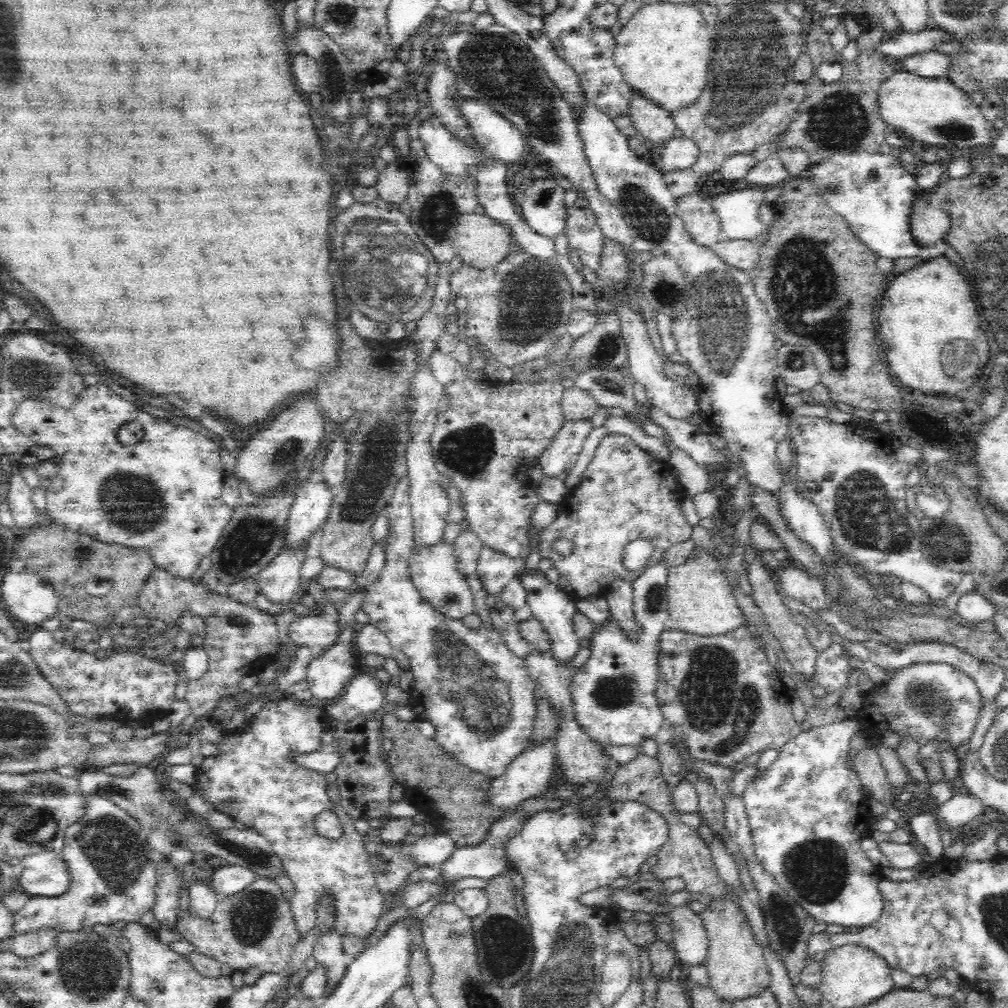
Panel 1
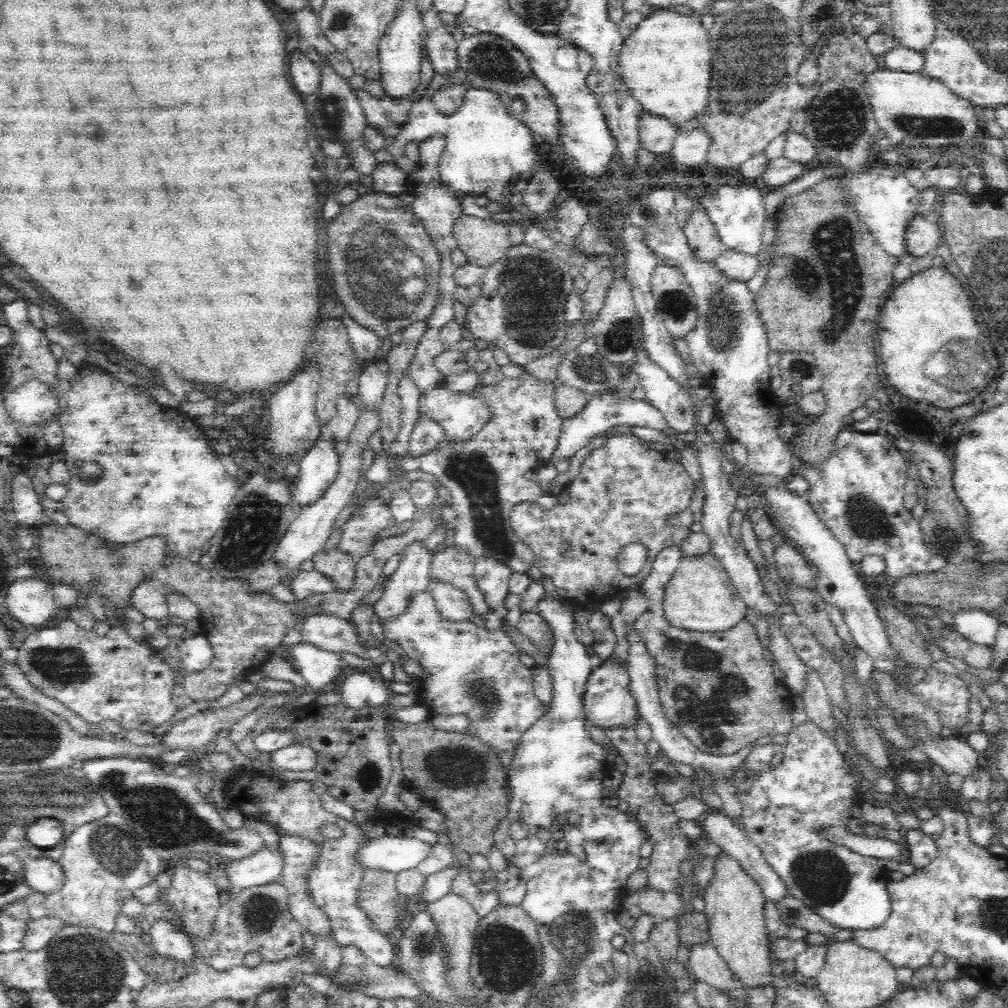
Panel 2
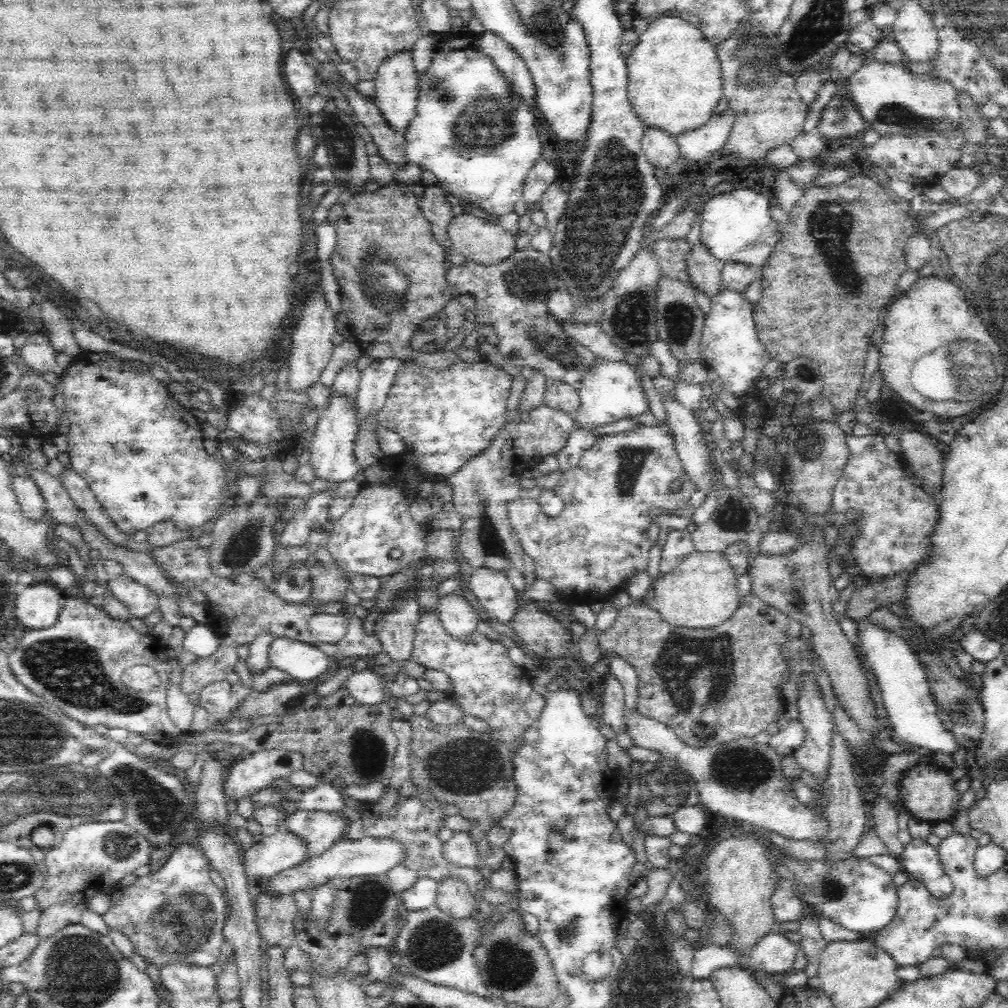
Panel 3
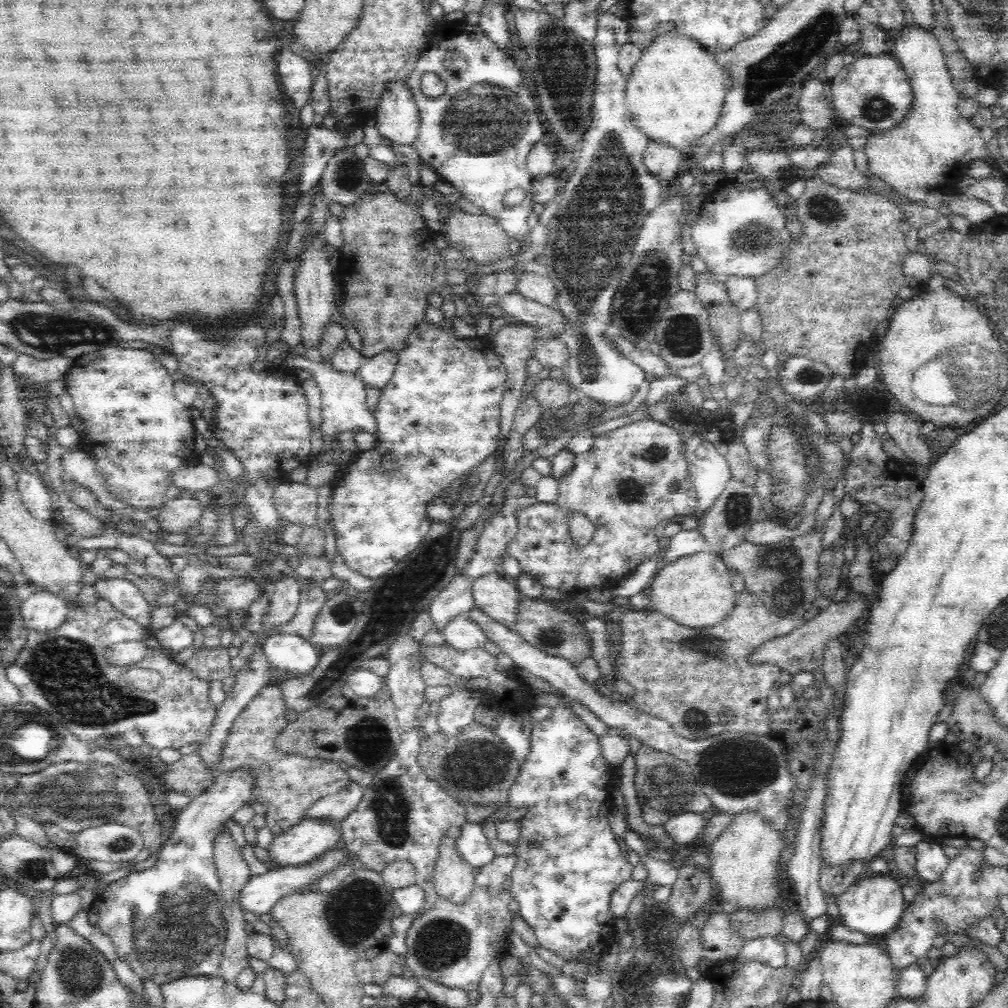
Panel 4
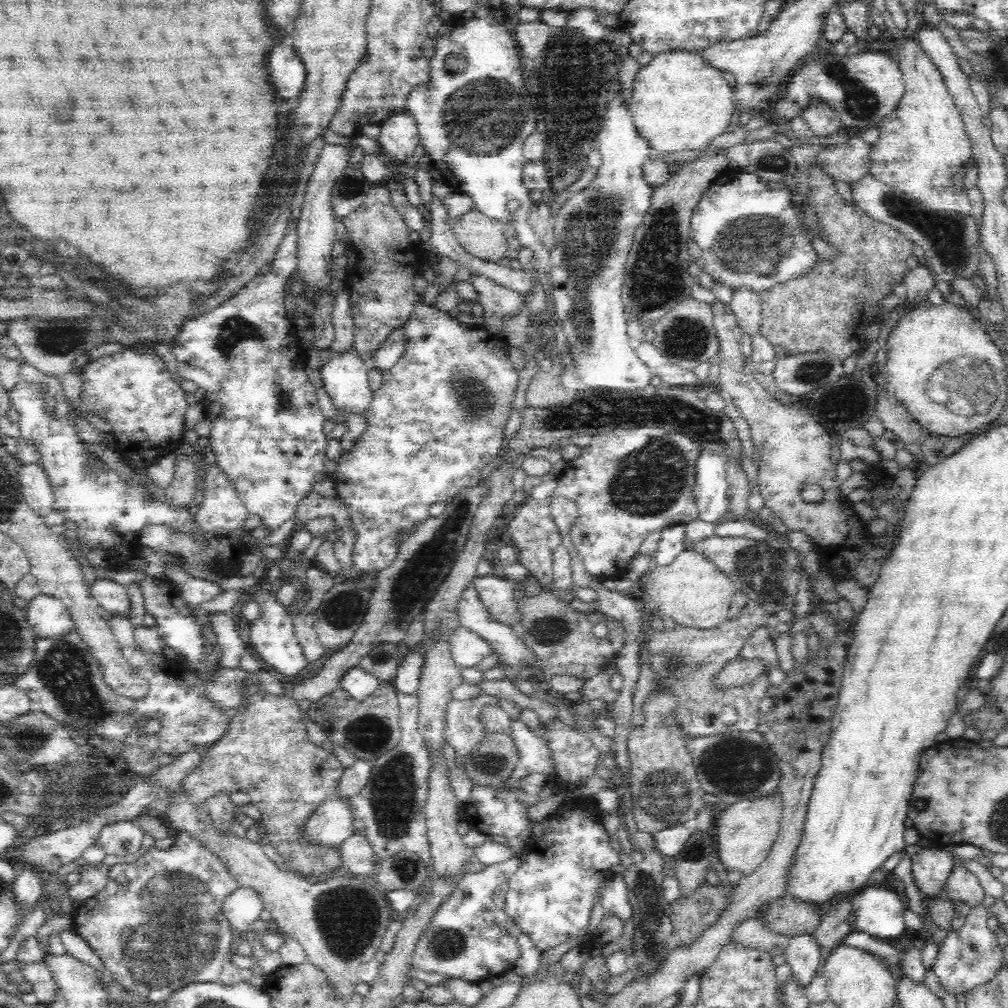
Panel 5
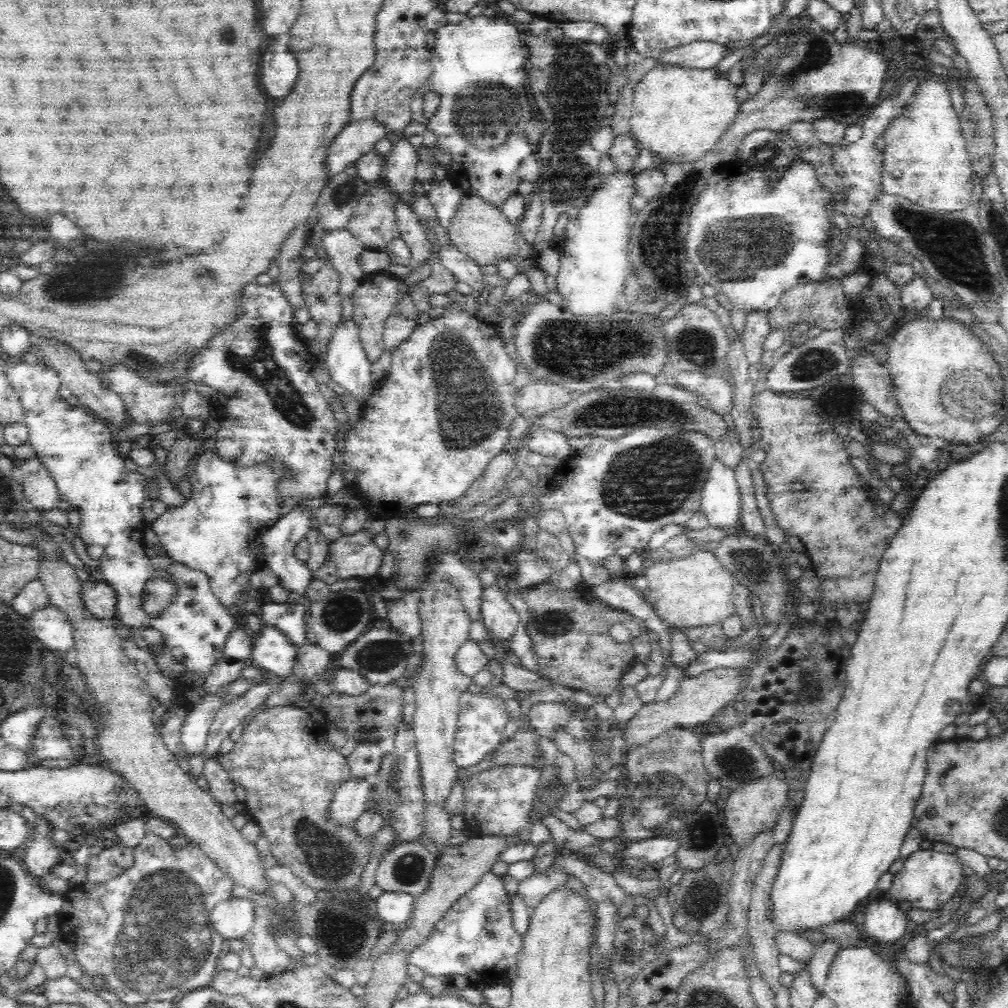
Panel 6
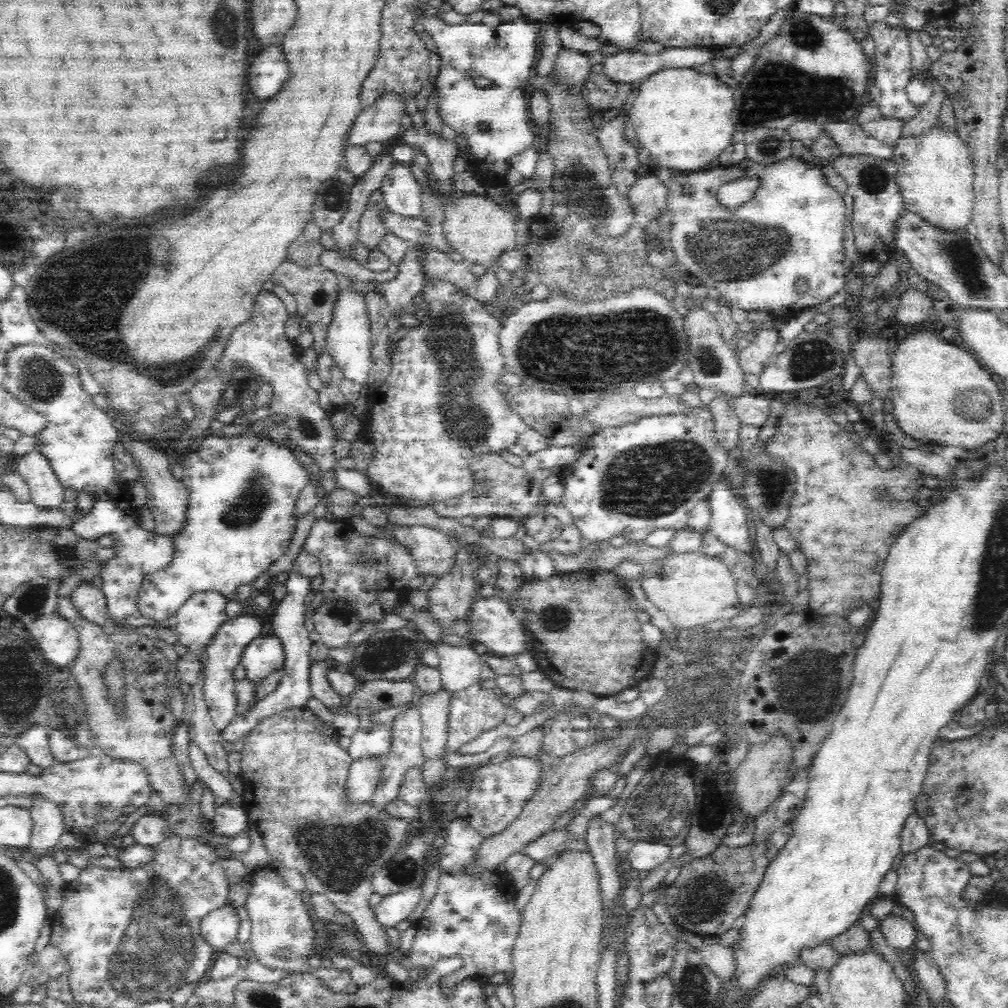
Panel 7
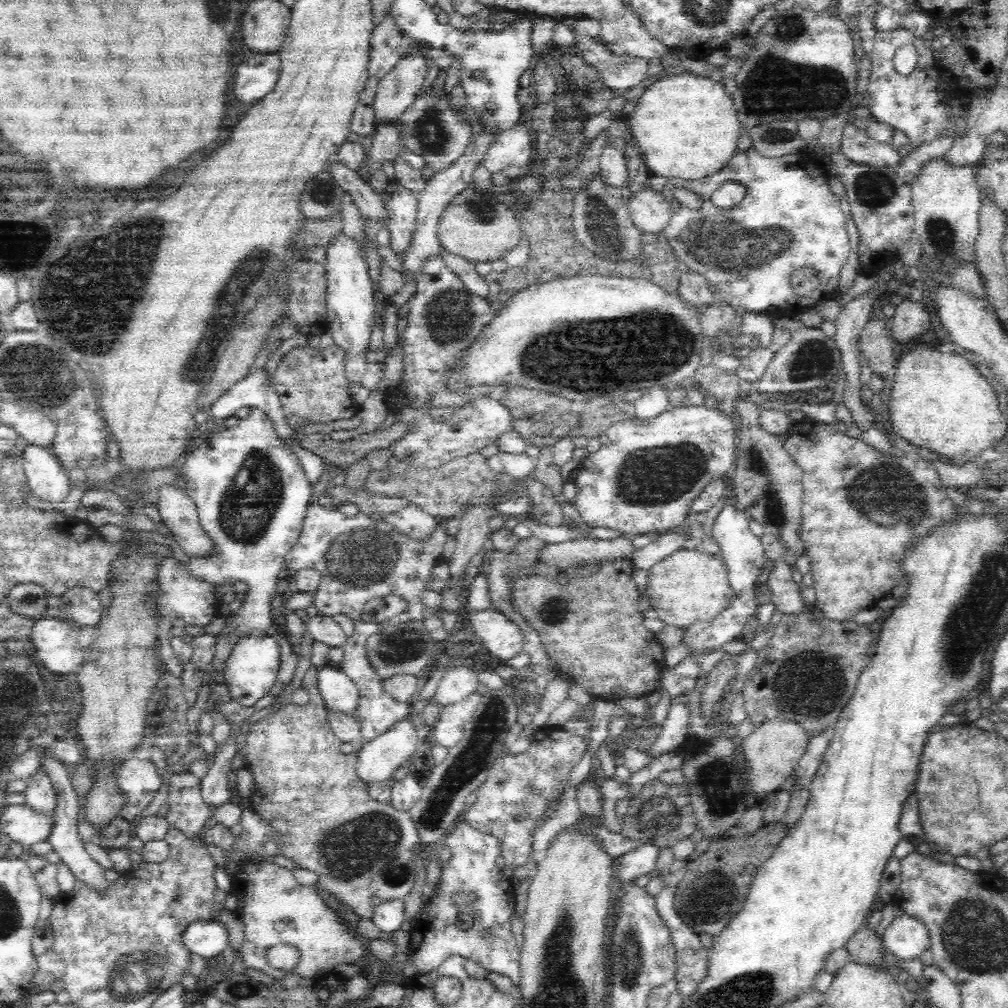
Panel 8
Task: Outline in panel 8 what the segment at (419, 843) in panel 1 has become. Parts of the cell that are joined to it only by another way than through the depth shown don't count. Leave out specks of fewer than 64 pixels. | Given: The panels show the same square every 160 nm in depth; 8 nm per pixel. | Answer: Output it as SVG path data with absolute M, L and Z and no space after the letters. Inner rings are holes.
M216 919L195 922L185 931L182 941L186 949L205 960L218 960L218 956L229 946L228 929Z

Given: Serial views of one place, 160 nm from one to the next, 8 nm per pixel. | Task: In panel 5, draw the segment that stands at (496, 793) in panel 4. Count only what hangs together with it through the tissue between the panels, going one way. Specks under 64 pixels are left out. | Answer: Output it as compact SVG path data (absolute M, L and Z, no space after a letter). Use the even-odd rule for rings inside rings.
M486 733L464 759L457 762L471 780L472 786L501 787L518 762L518 749L508 733Z

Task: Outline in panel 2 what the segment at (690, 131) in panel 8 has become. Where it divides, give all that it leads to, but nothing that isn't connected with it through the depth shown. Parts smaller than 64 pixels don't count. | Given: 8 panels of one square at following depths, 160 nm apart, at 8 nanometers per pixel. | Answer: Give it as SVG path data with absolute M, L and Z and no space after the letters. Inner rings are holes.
M659 8L642 18L636 30L624 38L618 54L621 79L643 108L639 118L640 146L653 154L670 153L676 140L678 124L694 119L704 110L708 100L708 84L712 74L712 51L707 30L702 27L698 14L682 15L676 11Z

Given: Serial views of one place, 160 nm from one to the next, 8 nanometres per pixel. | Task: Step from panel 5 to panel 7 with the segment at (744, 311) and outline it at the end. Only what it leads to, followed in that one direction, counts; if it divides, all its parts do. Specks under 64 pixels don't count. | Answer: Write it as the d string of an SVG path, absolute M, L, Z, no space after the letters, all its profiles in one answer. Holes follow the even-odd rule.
M754 330L756 337L749 346L740 351L739 366L743 373L762 375L768 361L774 356L779 334L774 330Z

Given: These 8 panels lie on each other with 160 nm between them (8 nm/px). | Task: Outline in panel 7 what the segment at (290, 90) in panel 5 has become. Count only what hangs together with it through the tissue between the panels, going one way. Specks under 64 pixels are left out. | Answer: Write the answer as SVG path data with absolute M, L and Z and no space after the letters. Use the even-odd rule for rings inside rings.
M268 46L266 50L262 50L248 70L248 84L252 94L258 98L276 96L288 80L288 68L282 46Z

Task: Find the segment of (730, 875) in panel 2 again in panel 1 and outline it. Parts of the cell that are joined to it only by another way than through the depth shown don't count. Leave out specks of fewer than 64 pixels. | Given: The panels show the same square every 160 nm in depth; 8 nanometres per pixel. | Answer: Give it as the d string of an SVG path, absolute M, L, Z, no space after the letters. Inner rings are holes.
M728 892L725 897L712 899L710 907L699 915L707 933L708 955L704 965L708 973L708 986L714 991L718 1001L733 1005L768 990L770 969L732 894Z

